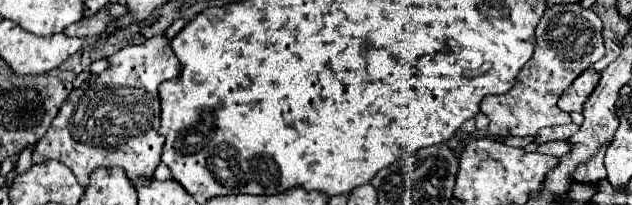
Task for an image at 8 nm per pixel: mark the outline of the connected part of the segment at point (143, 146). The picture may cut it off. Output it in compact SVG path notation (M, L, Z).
M164 35L124 47L108 57L108 61L110 69L100 75L90 75L88 81L68 95L52 127L32 149L34 163L56 159L72 169L82 187L88 185L90 173L98 167L120 165L126 169L132 183L154 175L164 147L164 137L158 135L158 85L180 73L180 63Z

